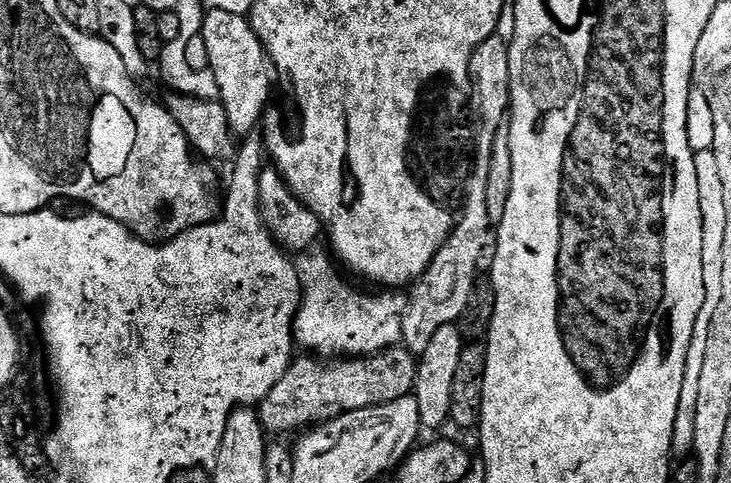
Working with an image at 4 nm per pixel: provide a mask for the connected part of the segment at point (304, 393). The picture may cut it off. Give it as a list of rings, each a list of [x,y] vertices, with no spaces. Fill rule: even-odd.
[[[403,346],[383,348],[373,356],[336,358],[331,362],[312,354],[301,357],[301,360],[300,357],[293,359],[274,390],[270,390],[258,405],[258,419],[265,433],[292,432],[295,428],[302,430],[313,422],[338,416],[341,412],[382,406],[413,395],[416,386],[418,360]]]

